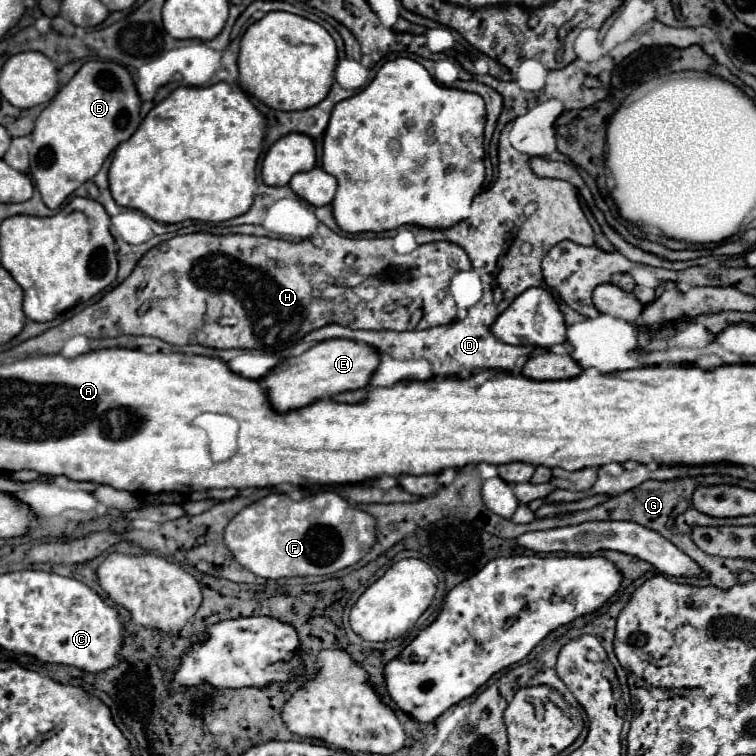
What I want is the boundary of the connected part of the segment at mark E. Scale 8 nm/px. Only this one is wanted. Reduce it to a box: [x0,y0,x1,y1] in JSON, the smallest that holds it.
[262,338,380,412]

